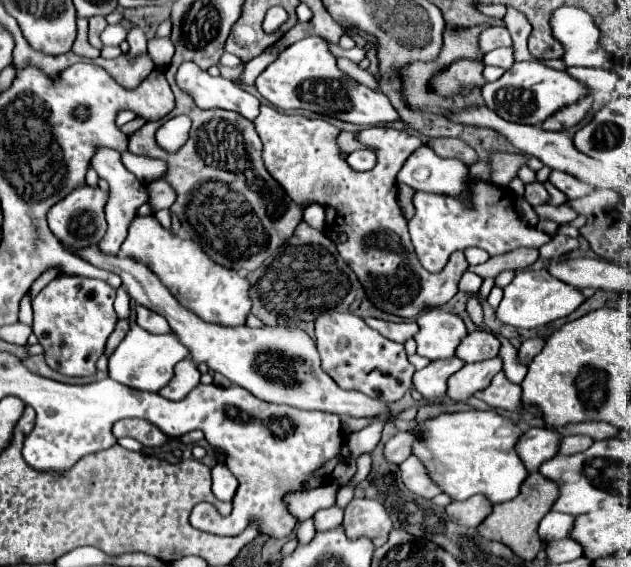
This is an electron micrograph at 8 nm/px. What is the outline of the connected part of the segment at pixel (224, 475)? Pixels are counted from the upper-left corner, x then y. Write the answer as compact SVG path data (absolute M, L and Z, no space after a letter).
M217 463L211 469L212 492L217 500L231 502L237 490L235 476L225 468L225 463Z

